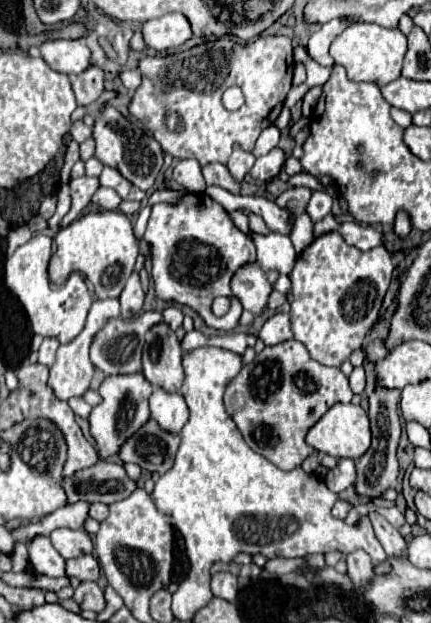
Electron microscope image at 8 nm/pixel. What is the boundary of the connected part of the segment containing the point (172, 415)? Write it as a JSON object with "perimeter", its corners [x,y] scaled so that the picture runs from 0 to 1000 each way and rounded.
{"perimeter":[[[362,624],[348,637],[348,660],[353,673],[367,676],[367,682],[381,692],[418,695],[427,679],[436,676],[436,653],[422,631],[394,631],[385,624]]]}

